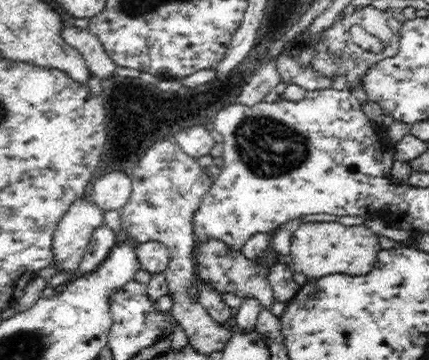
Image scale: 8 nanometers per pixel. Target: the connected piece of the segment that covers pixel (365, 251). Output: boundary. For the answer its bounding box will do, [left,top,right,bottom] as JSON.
[289,221,383,279]

